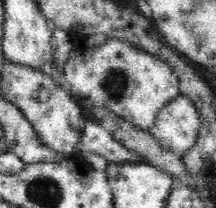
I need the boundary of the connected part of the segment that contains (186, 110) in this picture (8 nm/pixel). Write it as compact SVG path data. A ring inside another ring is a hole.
M180 94L161 108L149 131L161 146L182 153L196 143L200 128L197 107L189 97Z

